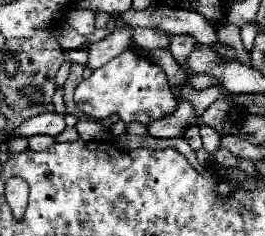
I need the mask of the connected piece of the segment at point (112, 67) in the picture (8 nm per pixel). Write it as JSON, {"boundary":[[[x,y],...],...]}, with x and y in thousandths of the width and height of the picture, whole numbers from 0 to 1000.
{"boundary":[[[472,212],[396,280],[366,288],[283,373],[283,441],[313,483],[343,492],[366,517],[442,483],[472,525],[570,525],[577,508],[623,500],[668,466],[668,407],[645,390],[630,322],[600,271],[570,263],[517,212]]]}

